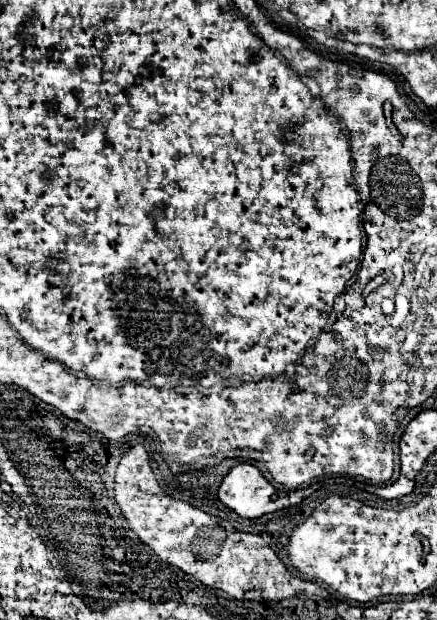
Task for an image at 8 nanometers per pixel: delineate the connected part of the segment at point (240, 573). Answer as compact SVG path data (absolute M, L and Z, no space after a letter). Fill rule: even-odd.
M135 445L129 449L129 453L123 457L123 461L117 467L115 473L115 499L121 508L122 514L129 521L129 529L137 533L139 541L149 545L153 553L161 557L161 561L167 561L185 573L193 575L207 587L221 589L224 591L223 597L237 597L242 601L275 601L279 597L289 597L291 595L292 573L283 565L283 561L275 555L275 551L259 537L253 533L243 533L243 531L231 531L231 524L226 522L228 532L225 527L219 525L219 519L185 503L177 501L169 495L163 493L159 483L155 481L155 475L149 465L149 455L143 445Z

